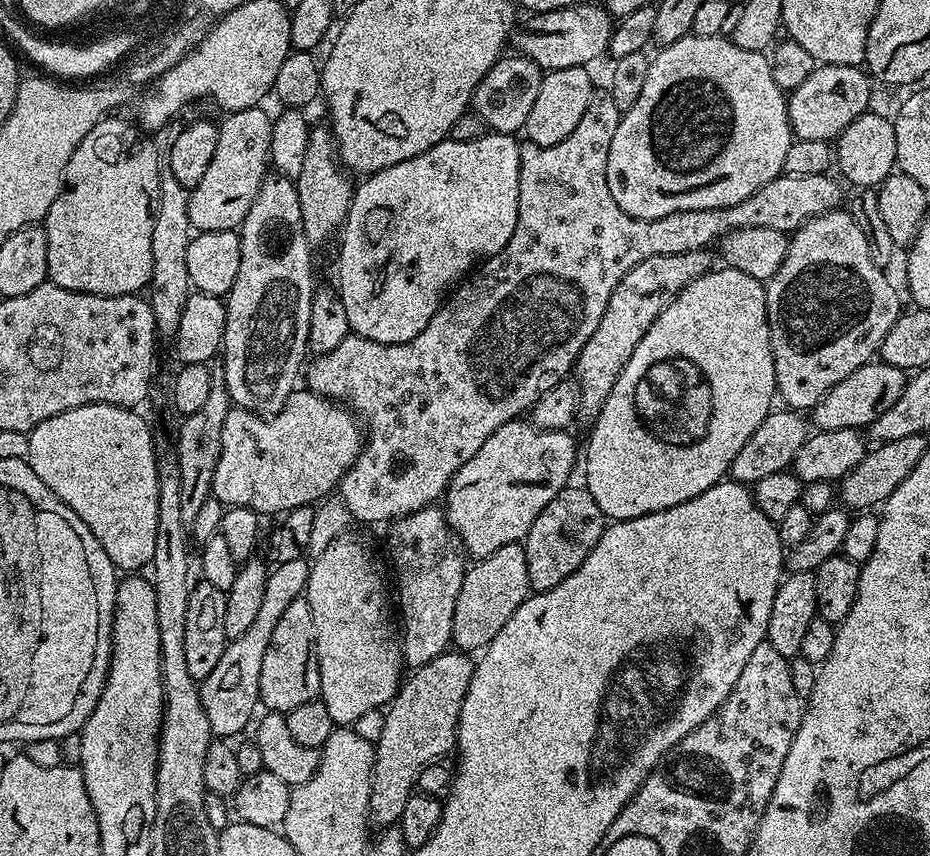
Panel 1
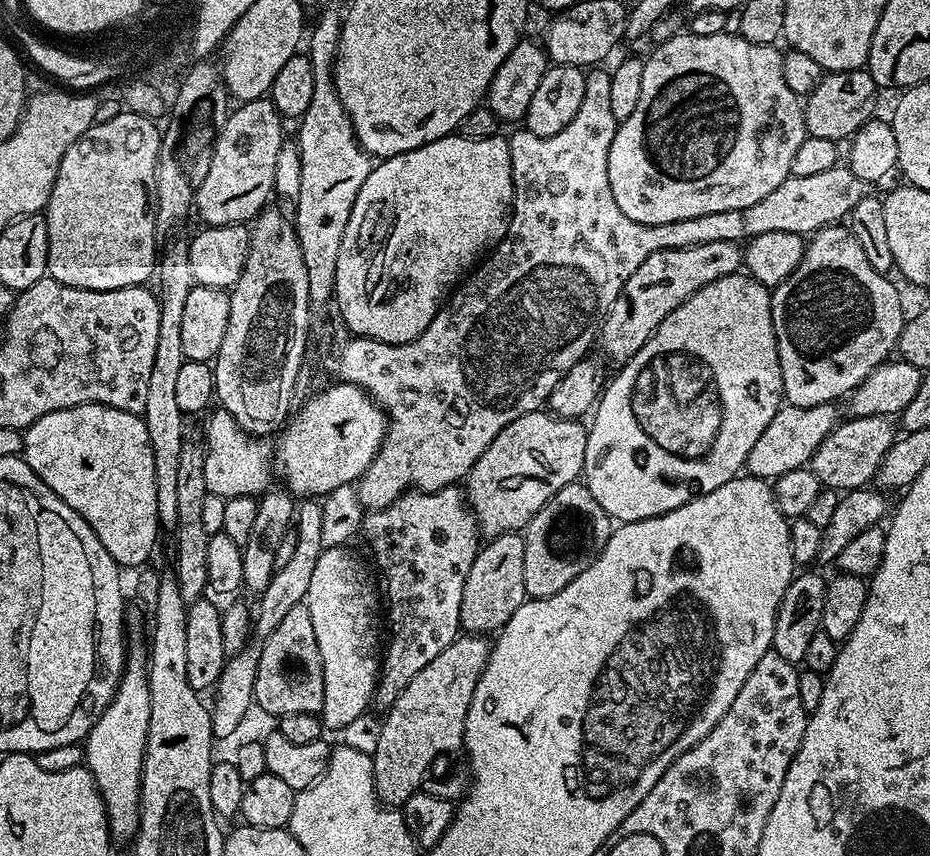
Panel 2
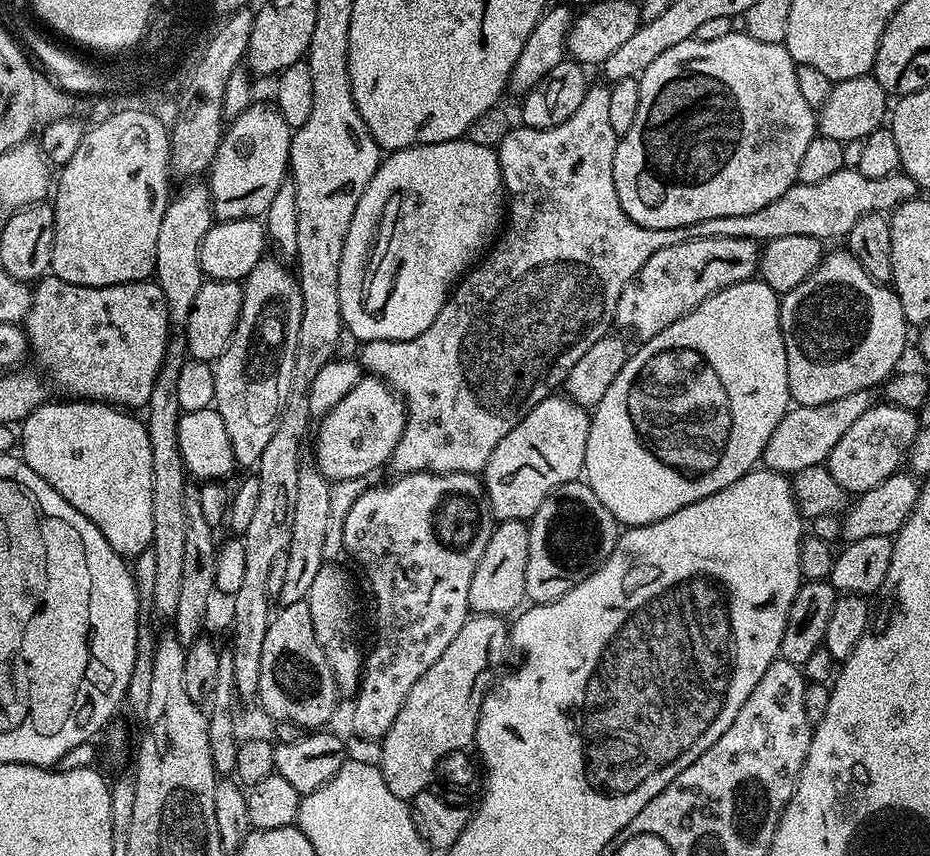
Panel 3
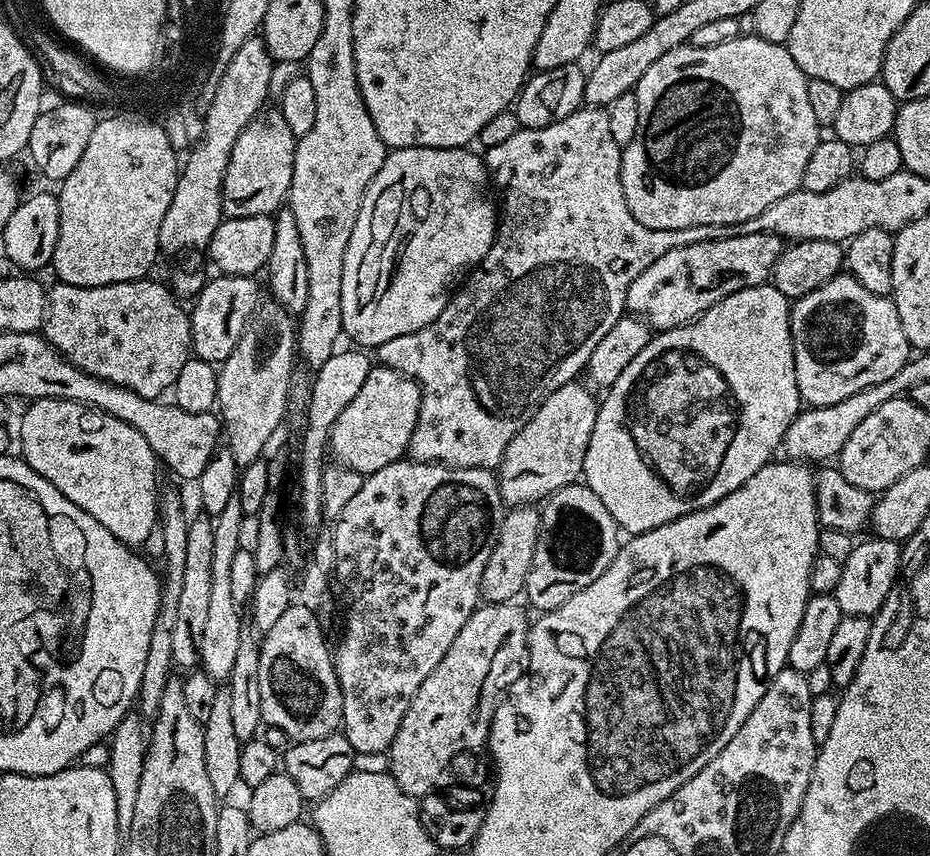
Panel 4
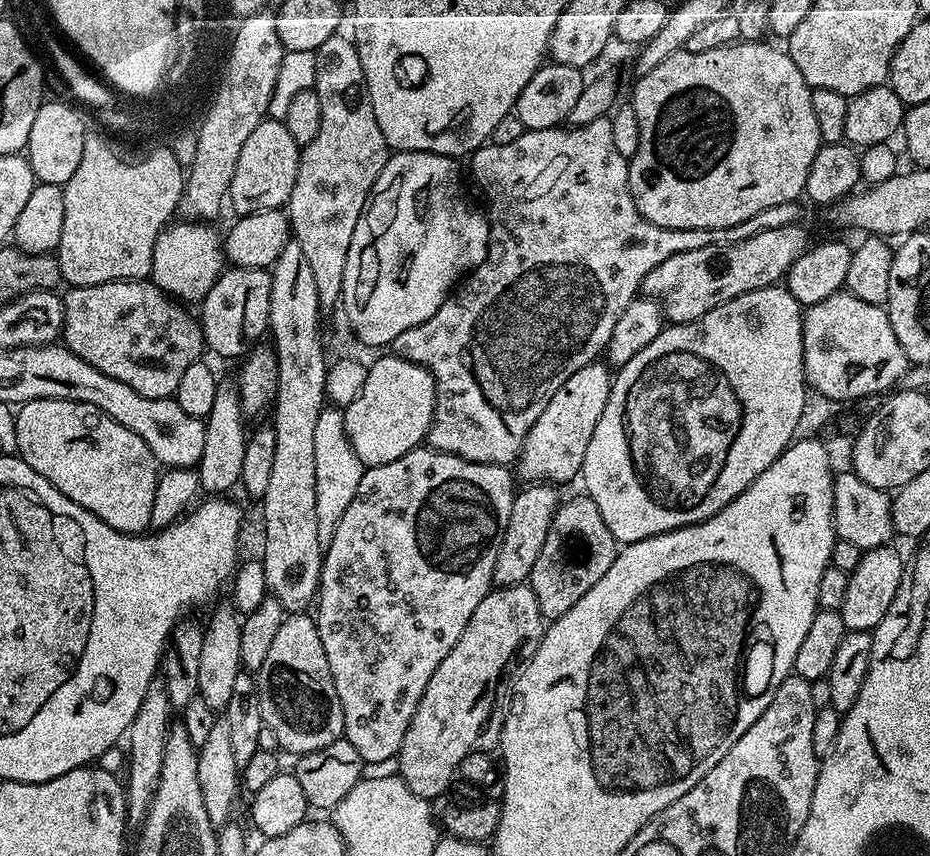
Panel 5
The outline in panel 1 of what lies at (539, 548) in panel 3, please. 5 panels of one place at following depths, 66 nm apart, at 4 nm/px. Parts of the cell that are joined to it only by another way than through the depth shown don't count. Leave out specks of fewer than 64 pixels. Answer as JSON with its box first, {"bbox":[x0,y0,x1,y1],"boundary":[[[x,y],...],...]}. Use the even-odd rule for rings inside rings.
{"bbox":[522,486,606,593],"boundary":[[[569,486],[557,494],[551,502],[534,518],[534,526],[530,526],[522,543],[528,567],[528,582],[533,593],[545,592],[558,582],[562,582],[584,559],[594,550],[598,538],[606,535],[606,517],[604,511],[594,502],[587,487]]]}

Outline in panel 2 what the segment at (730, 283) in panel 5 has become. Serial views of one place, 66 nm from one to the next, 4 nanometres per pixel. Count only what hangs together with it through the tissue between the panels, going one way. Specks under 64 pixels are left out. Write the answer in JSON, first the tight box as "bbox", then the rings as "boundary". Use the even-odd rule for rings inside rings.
{"bbox":[598,242,742,366],"boundary":[[[706,242],[698,246],[671,248],[650,254],[630,278],[626,286],[614,298],[614,306],[600,324],[598,348],[601,348],[616,366],[622,366],[658,330],[658,326],[682,302],[686,302],[697,292],[718,278],[737,275],[742,268],[742,248],[734,242]]]}

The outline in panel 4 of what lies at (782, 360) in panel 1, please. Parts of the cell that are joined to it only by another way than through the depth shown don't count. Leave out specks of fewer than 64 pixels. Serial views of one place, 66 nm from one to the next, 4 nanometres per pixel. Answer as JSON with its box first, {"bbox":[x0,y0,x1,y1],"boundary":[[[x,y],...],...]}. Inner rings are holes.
{"bbox":[790,274,910,408],"boundary":[[[847,274],[830,278],[830,282],[818,286],[818,290],[810,290],[810,294],[791,301],[790,338],[794,346],[794,378],[798,378],[800,399],[814,408],[834,406],[834,402],[850,398],[850,394],[858,394],[858,390],[866,390],[866,386],[886,382],[886,378],[898,374],[910,359],[910,345],[894,302],[889,297],[870,294],[862,282]]]}

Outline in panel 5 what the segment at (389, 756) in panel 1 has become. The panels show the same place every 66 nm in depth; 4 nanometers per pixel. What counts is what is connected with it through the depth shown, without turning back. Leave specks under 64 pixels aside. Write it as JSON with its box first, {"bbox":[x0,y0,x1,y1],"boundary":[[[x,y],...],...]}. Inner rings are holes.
{"bbox":[398,583,546,802],"boundary":[[[527,583],[511,584],[509,588],[493,587],[486,598],[478,602],[478,610],[470,614],[470,622],[466,622],[462,638],[454,642],[454,650],[450,650],[450,654],[446,654],[446,658],[438,662],[434,678],[426,682],[422,702],[418,702],[418,710],[414,710],[414,718],[410,718],[410,726],[402,738],[398,775],[406,782],[406,786],[410,786],[410,790],[414,790],[414,794],[429,802],[435,796],[445,795],[451,789],[448,787],[451,786],[452,779],[457,779],[460,763],[462,758],[466,758],[466,754],[492,750],[499,745],[500,728],[504,725],[502,708],[499,708],[500,679],[515,656],[530,658],[536,653],[536,647],[544,637],[545,627],[546,617],[541,614],[538,598],[534,598],[534,590]]]}

